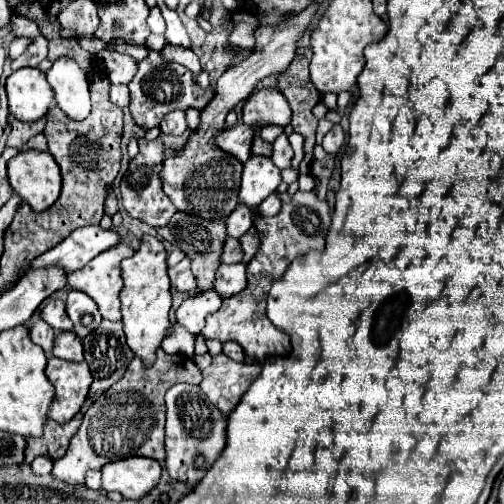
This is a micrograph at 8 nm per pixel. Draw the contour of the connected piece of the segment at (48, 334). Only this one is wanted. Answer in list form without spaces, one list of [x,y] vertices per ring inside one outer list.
[[[39,320],[39,322],[31,328],[31,340],[33,340],[35,344],[39,344],[39,346],[45,350],[47,356],[51,356],[53,342],[55,342],[55,334],[57,334],[57,332],[55,332],[47,322],[43,322],[43,320]]]

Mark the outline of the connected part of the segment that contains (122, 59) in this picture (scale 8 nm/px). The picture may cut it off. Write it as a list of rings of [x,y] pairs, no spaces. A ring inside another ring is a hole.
[[[101,48],[99,50],[99,60],[105,62],[107,74],[113,84],[129,84],[133,76],[137,74],[137,60],[125,54],[119,54],[115,50]]]

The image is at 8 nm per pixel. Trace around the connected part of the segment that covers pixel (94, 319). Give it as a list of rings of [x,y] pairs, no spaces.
[[[77,290],[69,292],[67,314],[69,314],[69,318],[73,322],[73,330],[79,338],[85,338],[93,330],[97,330],[97,326],[101,324],[101,314],[97,310],[97,304],[87,294],[77,292]]]

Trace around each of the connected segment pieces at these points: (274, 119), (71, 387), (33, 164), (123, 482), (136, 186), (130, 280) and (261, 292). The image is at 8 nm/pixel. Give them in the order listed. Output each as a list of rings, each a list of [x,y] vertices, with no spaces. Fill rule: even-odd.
[[[259,88],[243,104],[243,122],[261,126],[287,126],[291,122],[291,108],[279,90]]]
[[[51,356],[47,362],[47,378],[55,386],[55,398],[47,418],[63,424],[69,422],[87,400],[91,388],[91,370],[85,362],[69,362]]]
[[[23,150],[9,162],[9,182],[35,212],[43,212],[61,194],[61,172],[49,152]]]
[[[129,456],[103,466],[103,490],[121,492],[125,500],[145,498],[161,478],[161,464],[153,458]]]
[[[139,138],[139,154],[137,158],[133,158],[129,162],[129,168],[119,184],[121,190],[121,198],[123,198],[123,208],[133,216],[139,218],[143,222],[147,222],[153,228],[165,226],[169,222],[169,218],[177,212],[177,208],[173,206],[173,202],[169,200],[169,196],[161,190],[161,166],[165,160],[165,144],[161,138],[155,140],[147,140],[147,138]]]
[[[151,234],[141,238],[137,252],[131,258],[121,262],[121,276],[123,276],[123,290],[121,290],[121,312],[123,312],[123,330],[127,336],[127,346],[139,356],[145,358],[145,364],[153,362],[155,352],[169,328],[169,310],[171,310],[171,290],[169,290],[169,276],[165,264],[167,252],[161,240]]]
[[[281,194],[281,200],[283,200],[283,210],[277,216],[273,218],[255,216],[253,220],[253,224],[261,234],[261,246],[247,264],[247,288],[235,296],[225,298],[223,306],[217,312],[209,314],[207,326],[203,330],[203,336],[211,340],[219,340],[219,342],[235,340],[245,350],[245,354],[257,362],[265,362],[269,356],[291,354],[289,336],[277,330],[265,316],[267,294],[271,290],[273,280],[285,274],[285,268],[291,264],[293,258],[301,256],[301,252],[309,252],[309,250],[321,252],[325,248],[325,236],[331,226],[329,206],[325,200],[319,200],[315,194],[295,194],[291,198],[287,194]]]

